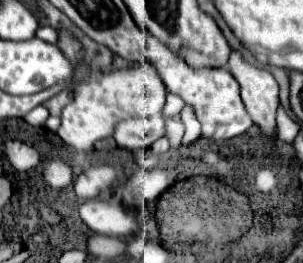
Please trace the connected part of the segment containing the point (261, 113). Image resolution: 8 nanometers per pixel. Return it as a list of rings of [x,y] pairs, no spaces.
[[[232,52],[228,66],[240,84],[246,112],[260,128],[262,136],[266,140],[272,140],[276,134],[276,110],[280,106],[278,84],[274,76],[266,70],[250,66],[238,52]]]

